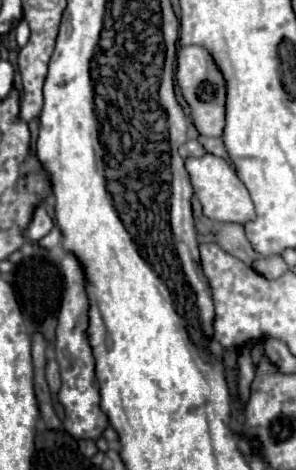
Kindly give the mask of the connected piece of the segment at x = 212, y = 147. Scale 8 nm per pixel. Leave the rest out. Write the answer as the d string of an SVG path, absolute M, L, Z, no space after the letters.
M198 135L198 141L206 147L206 151L208 151L208 153L212 153L212 155L218 155L218 157L226 159L226 161L234 167L234 163L230 161L228 151L226 151L226 147L224 147L224 141L222 141L222 139L210 139L210 137L202 137L202 135Z

